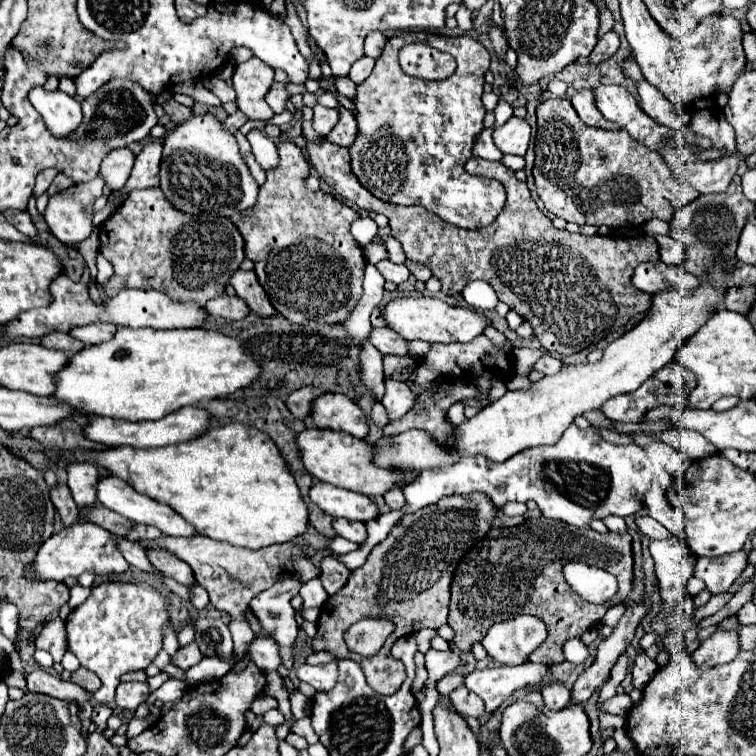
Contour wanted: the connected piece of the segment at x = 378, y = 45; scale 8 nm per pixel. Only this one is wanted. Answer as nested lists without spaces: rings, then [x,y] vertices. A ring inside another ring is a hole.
[[[371,31],[367,37],[365,37],[365,55],[369,57],[379,57],[381,51],[383,51],[383,45],[385,45],[385,35],[381,31]]]

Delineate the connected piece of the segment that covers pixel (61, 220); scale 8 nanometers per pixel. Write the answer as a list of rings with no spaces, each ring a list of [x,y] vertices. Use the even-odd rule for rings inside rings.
[[[95,177],[89,183],[73,185],[49,199],[45,221],[51,233],[63,243],[79,243],[91,235],[93,203],[101,197],[103,179]]]

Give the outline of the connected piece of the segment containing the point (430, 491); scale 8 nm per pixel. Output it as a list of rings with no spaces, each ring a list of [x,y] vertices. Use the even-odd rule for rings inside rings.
[[[571,423],[555,445],[529,447],[503,463],[483,461],[483,457],[471,457],[461,459],[447,471],[423,471],[423,475],[415,479],[415,483],[403,487],[405,507],[387,511],[371,519],[367,523],[367,539],[359,545],[359,549],[343,555],[341,561],[351,571],[361,567],[371,549],[389,535],[391,527],[397,525],[403,515],[415,513],[431,503],[437,503],[441,497],[455,493],[467,495],[471,491],[483,491],[489,495],[489,499],[493,499],[497,507],[503,507],[507,501],[525,503],[533,499],[545,517],[563,521],[579,529],[589,529],[591,519],[605,519],[609,515],[635,515],[641,509],[643,493],[649,489],[653,479],[653,469],[647,459],[649,457],[645,449],[635,443],[611,445],[603,441],[603,437],[593,427],[579,429],[575,423]]]

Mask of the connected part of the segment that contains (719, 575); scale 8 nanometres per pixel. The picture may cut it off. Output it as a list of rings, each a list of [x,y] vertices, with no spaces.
[[[737,551],[731,555],[723,555],[719,559],[697,559],[693,575],[705,581],[711,593],[723,593],[733,585],[733,581],[739,577],[745,565],[747,565],[747,553]]]

